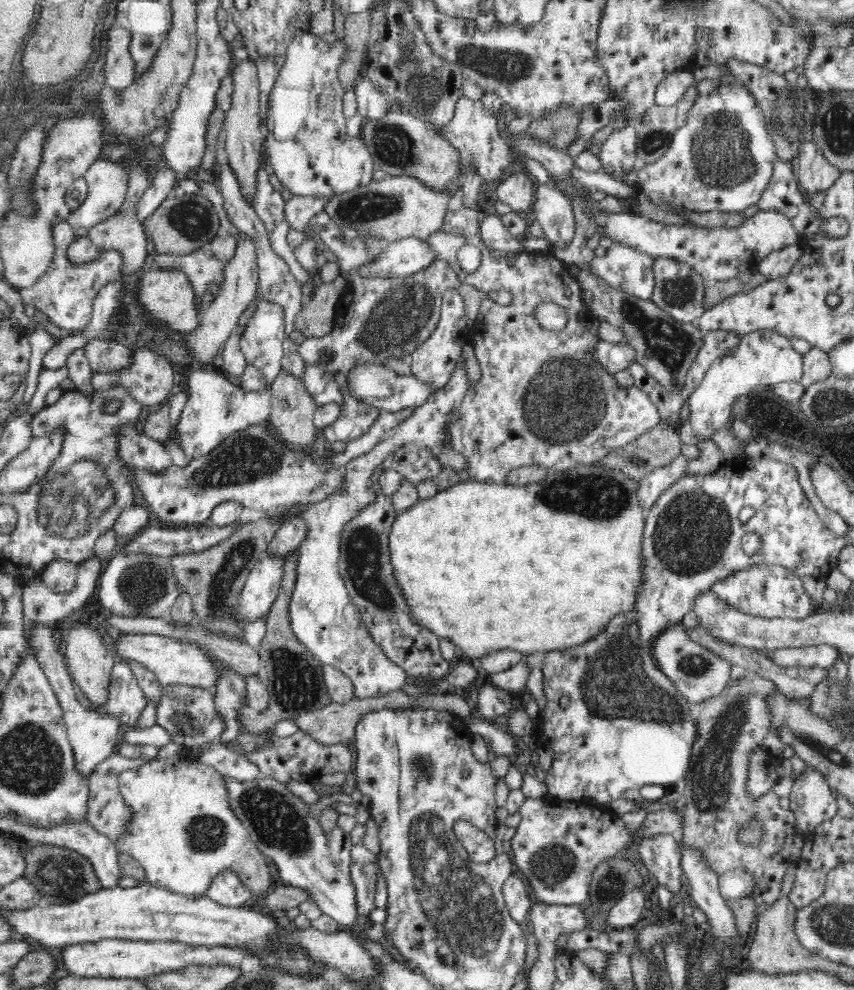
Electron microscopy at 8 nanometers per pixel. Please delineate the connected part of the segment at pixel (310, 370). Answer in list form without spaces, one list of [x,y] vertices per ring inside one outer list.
[[[304,361],[304,373],[300,380],[304,391],[312,397],[317,407],[331,403],[341,408],[345,406],[345,399],[337,379],[322,366]]]

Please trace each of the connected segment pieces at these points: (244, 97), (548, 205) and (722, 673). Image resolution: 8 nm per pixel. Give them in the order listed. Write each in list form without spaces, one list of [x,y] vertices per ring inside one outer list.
[[[249,58],[234,61],[230,70],[230,78],[233,82],[231,107],[228,113],[225,113],[223,122],[223,128],[226,129],[225,150],[233,170],[237,172],[240,188],[247,200],[247,196],[253,191],[254,172],[260,166],[260,158],[264,158],[262,151],[264,139],[260,132],[259,84],[254,61]]]
[[[556,185],[536,186],[531,218],[536,219],[551,248],[566,250],[573,240],[574,217],[570,199]]]
[[[682,620],[666,623],[659,631],[647,644],[647,656],[653,662],[655,670],[672,681],[688,702],[702,704],[706,699],[719,696],[727,688],[731,680],[731,664],[696,645]]]

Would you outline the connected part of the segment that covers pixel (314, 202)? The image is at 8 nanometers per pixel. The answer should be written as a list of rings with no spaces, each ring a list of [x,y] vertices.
[[[294,194],[285,202],[286,217],[291,228],[302,231],[318,214],[326,210],[332,197],[330,195]]]

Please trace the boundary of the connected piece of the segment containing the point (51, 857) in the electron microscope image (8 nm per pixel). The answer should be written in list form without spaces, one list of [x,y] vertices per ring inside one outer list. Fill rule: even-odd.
[[[38,845],[27,853],[26,859],[24,877],[48,905],[70,905],[103,887],[90,863],[66,848]]]

